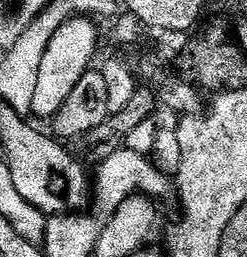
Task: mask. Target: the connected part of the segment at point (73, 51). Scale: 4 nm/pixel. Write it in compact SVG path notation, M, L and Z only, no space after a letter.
M85 16L73 17L52 35L47 52L43 54L43 59L39 64L34 101L30 108L32 115L51 120L54 114L59 112L71 91L75 90L76 83L92 67L91 62L97 50L99 36L94 24L89 20L92 19Z

